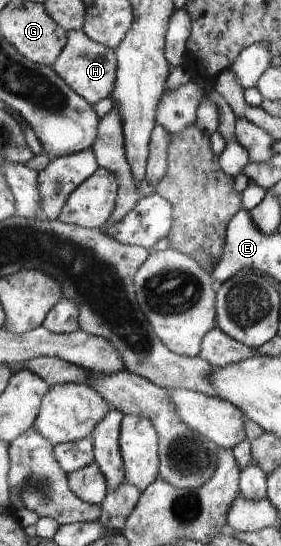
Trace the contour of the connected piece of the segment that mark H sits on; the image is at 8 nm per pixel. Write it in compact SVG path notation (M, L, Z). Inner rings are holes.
M84 29L68 33L66 49L63 50L53 67L77 94L82 95L87 102L91 103L91 106L97 106L99 102L112 98L118 78L116 50L95 42L85 34Z

